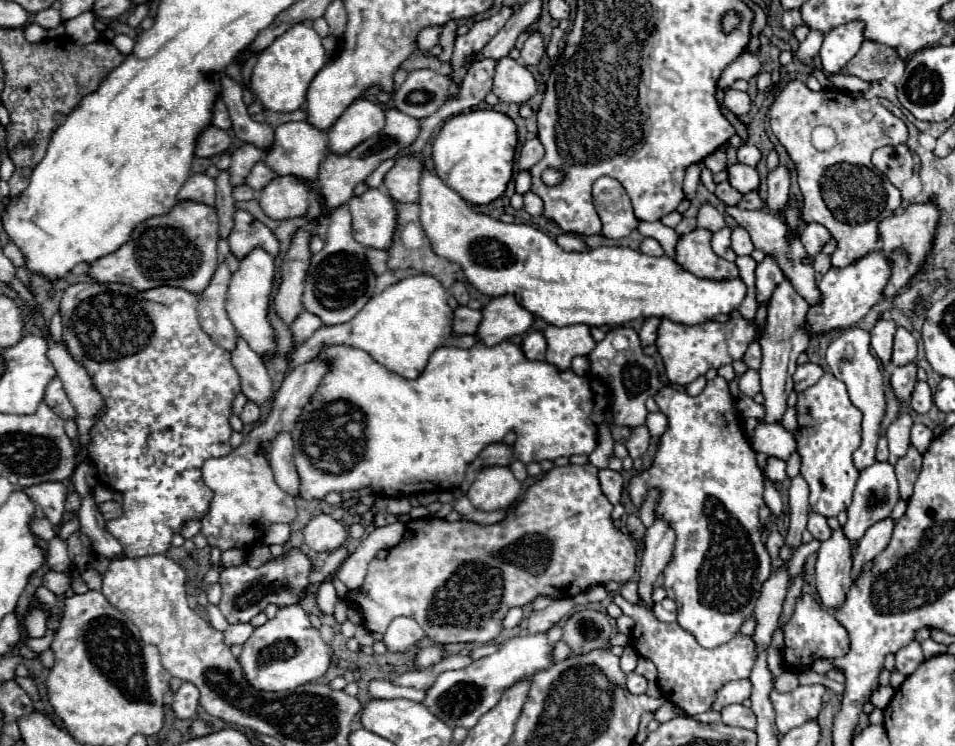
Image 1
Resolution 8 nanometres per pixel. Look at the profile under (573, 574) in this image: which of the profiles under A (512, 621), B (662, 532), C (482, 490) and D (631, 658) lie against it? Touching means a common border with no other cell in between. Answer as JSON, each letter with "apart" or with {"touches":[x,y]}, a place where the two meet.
{"A":{"touches":[507,613]},"B":{"touches":[637,562]},"C":{"touches":[514,504]},"D":"apart"}

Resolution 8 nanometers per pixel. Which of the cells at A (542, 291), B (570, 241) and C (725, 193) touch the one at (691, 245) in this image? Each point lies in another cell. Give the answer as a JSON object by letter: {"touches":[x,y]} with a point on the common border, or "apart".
{"A":{"touches":[700,276]},"B":"apart","C":"apart"}

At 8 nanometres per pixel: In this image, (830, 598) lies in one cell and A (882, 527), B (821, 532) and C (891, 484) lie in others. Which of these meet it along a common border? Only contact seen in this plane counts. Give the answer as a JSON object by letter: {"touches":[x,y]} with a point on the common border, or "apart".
{"A":{"touches":[851,564]},"B":{"touches":[828,538]},"C":{"touches":[847,538]}}

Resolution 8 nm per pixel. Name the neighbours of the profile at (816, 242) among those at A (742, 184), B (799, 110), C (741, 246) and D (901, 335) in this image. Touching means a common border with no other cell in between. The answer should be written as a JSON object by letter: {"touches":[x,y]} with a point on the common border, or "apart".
{"A":"apart","B":{"touches":[823,226]},"C":"apart","D":"apart"}

